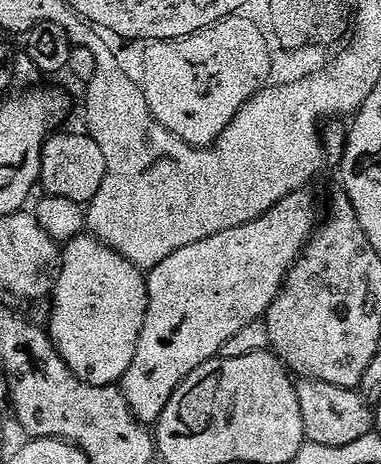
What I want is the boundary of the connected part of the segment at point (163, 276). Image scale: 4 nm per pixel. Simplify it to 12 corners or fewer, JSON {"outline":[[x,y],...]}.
{"outline":[[303,189],[148,271],[119,383],[160,423],[264,319],[314,230]]}

